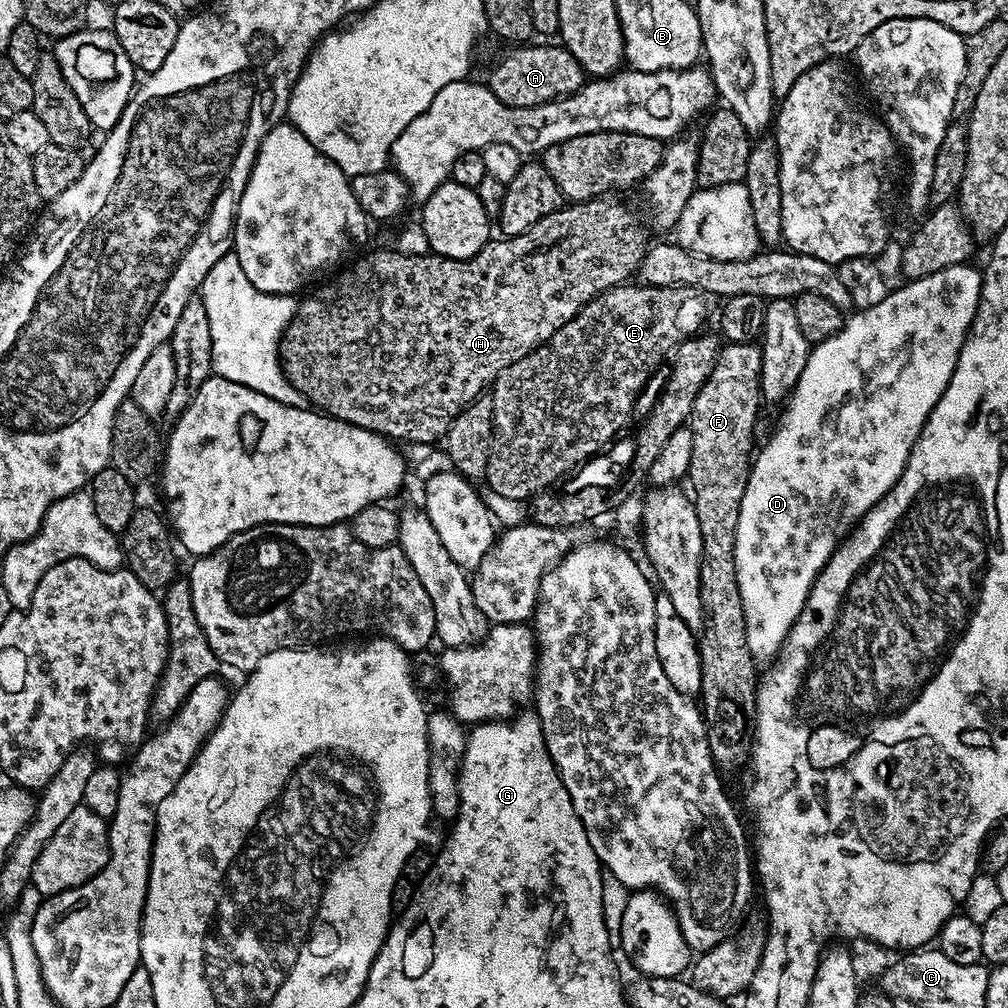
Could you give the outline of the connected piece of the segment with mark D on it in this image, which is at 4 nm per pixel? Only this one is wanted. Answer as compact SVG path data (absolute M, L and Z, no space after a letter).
M965 262L946 266L946 270L926 274L926 278L904 282L901 288L894 289L889 296L882 297L877 304L872 304L869 308L862 309L861 312L853 311L851 313L853 316L849 315L845 319L842 330L838 330L838 334L826 338L809 351L806 370L802 370L802 378L798 378L798 382L792 388L791 396L783 405L784 413L781 414L780 421L777 422L776 429L772 432L772 437L765 442L764 449L757 456L755 453L754 459L751 461L746 490L742 494L742 502L738 510L734 566L738 578L738 594L746 616L746 642L750 642L753 657L779 657L780 647L790 634L798 614L802 614L802 606L814 586L816 576L834 554L837 544L898 482L898 478L910 458L910 450L914 446L914 442L919 438L920 431L924 429L924 424L928 421L928 416L934 410L938 398L942 398L942 394L954 374L964 339L968 337L968 331L972 328L976 311L980 305L980 291L984 278L979 267L971 268L970 265L971 263Z

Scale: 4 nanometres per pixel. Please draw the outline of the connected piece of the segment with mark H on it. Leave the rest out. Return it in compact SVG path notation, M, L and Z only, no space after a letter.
M607 195L569 203L554 214L546 214L546 218L527 228L520 236L499 238L500 240L489 239L488 243L482 246L482 250L478 250L478 254L474 254L469 260L451 260L435 254L407 256L395 250L372 252L369 256L361 255L349 272L342 273L337 280L327 281L328 300L324 296L312 296L309 300L299 301L296 317L288 323L284 338L280 342L280 362L284 365L286 378L313 409L323 412L325 416L333 416L336 420L377 432L392 442L408 440L409 445L432 446L443 441L450 422L454 422L454 418L467 404L485 395L486 389L500 373L505 372L514 362L529 356L535 348L545 344L593 298L601 296L610 288L615 288L617 284L631 281L639 273L640 263L650 247L649 229L644 229L640 225L640 216L630 205L612 199L616 198Z

